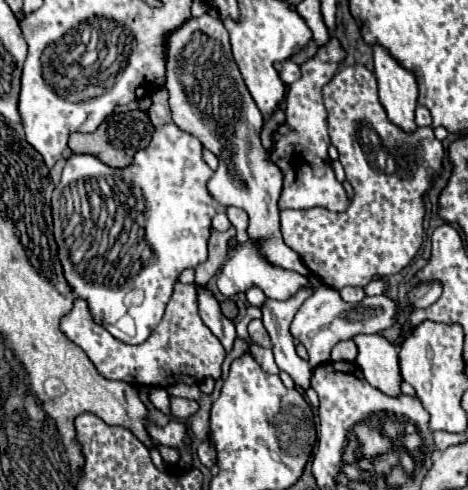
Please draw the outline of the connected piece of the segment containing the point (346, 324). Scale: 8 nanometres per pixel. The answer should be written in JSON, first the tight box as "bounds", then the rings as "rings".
{"bounds":[290,286,396,366],"rings":[[[320,286],[296,312],[292,324],[290,324],[290,334],[292,338],[300,340],[310,356],[310,366],[320,366],[330,362],[330,350],[334,344],[354,338],[358,334],[378,334],[382,330],[386,330],[388,326],[394,324],[394,314],[396,314],[396,304],[386,298],[380,296],[376,298],[376,304],[372,304],[372,296],[366,296],[362,302],[358,304],[348,304],[340,298],[338,290],[328,288],[328,286]]]}

